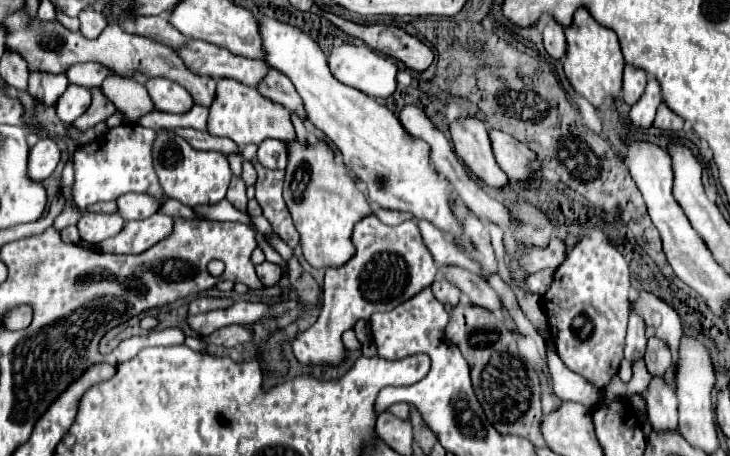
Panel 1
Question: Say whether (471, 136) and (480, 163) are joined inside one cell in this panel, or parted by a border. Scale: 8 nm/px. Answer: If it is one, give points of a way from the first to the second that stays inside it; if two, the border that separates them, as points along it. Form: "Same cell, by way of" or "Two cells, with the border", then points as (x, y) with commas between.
Same cell, by way of (477, 150)

